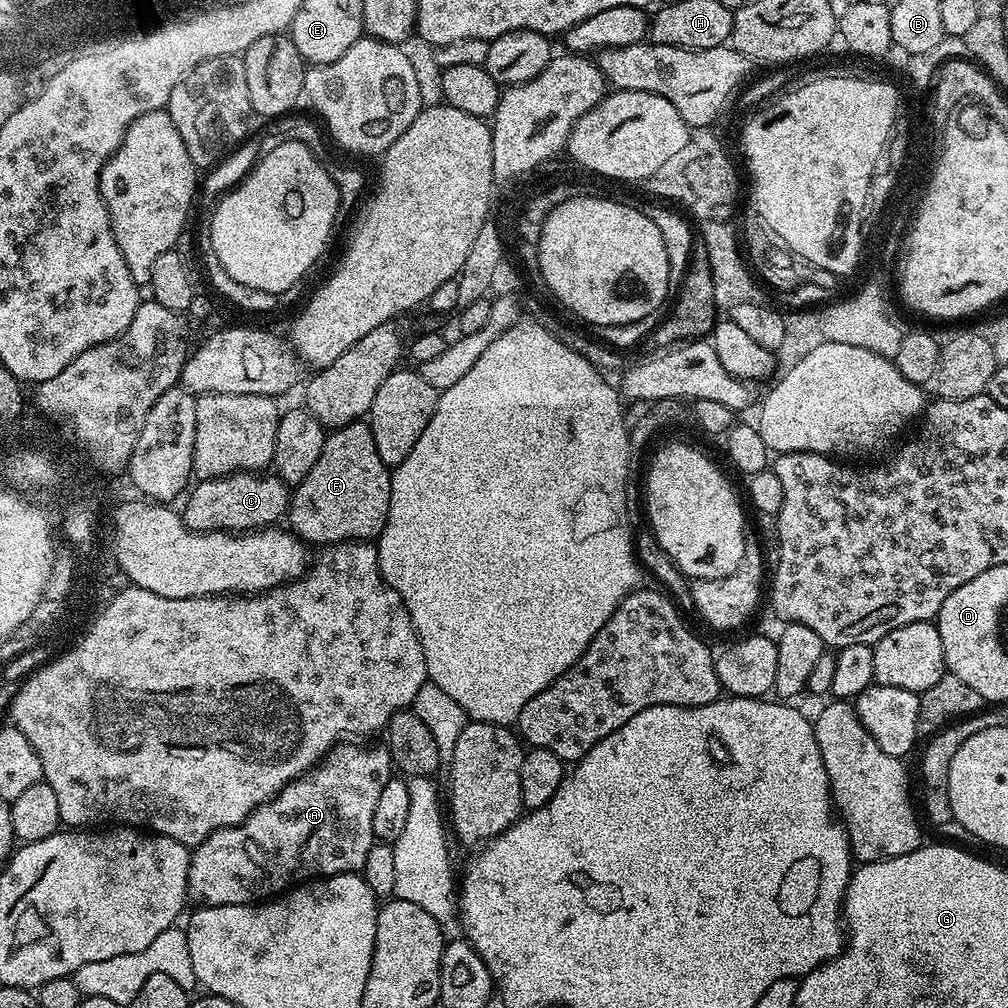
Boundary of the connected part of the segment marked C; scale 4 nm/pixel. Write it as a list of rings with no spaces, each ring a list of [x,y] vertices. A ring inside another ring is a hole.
[[[231,472],[228,476],[215,476],[212,480],[201,480],[191,485],[183,501],[182,515],[184,525],[195,532],[255,532],[275,525],[285,519],[290,503],[290,488],[275,474],[257,474],[255,472]]]

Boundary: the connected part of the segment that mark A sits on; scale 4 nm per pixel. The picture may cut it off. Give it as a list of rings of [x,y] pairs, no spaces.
[[[341,742],[328,751],[328,755],[320,761],[319,765],[311,772],[303,775],[298,780],[292,780],[280,791],[280,795],[269,800],[266,804],[260,804],[246,817],[243,824],[235,824],[232,828],[220,828],[211,832],[201,844],[191,849],[188,861],[188,900],[196,906],[209,908],[210,906],[230,906],[231,904],[254,904],[275,898],[291,889],[299,886],[313,878],[325,876],[338,876],[341,872],[359,873],[366,862],[366,854],[370,854],[374,843],[372,831],[374,830],[374,809],[376,809],[378,798],[382,794],[382,786],[386,786],[388,780],[393,779],[394,765],[391,754],[387,747],[363,748],[360,742]]]

